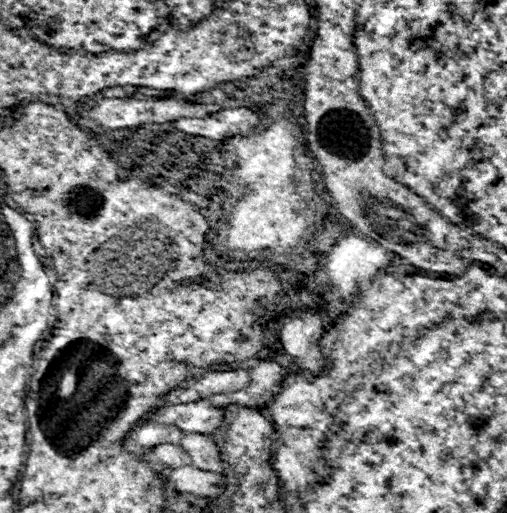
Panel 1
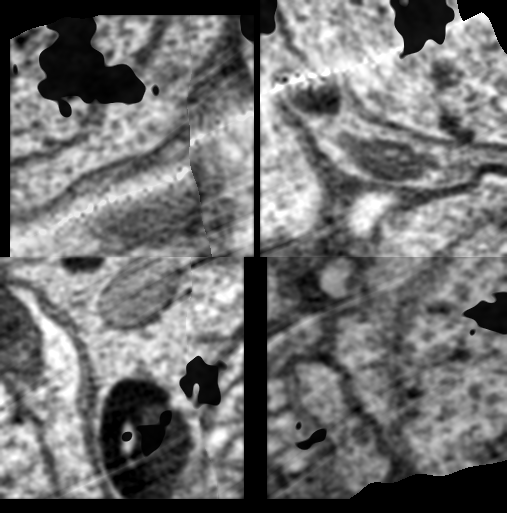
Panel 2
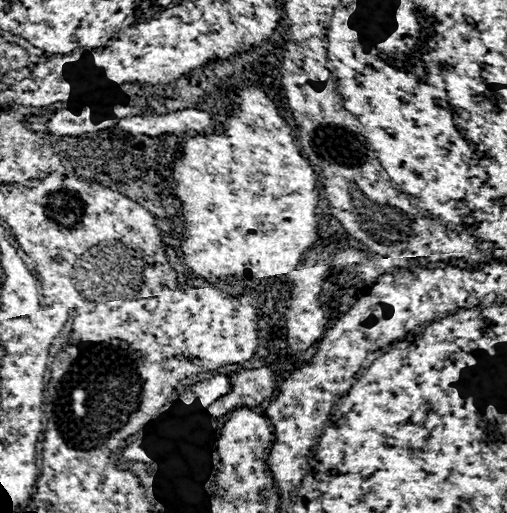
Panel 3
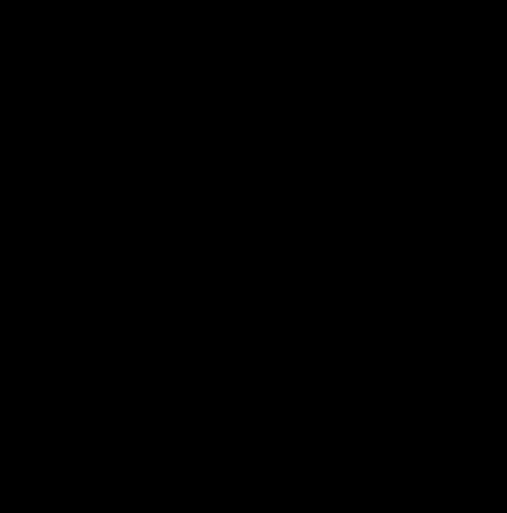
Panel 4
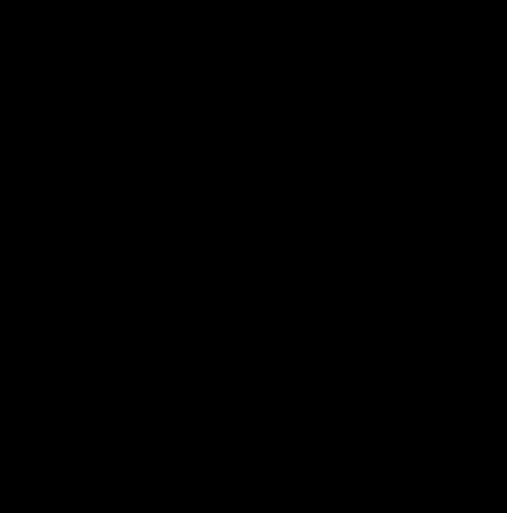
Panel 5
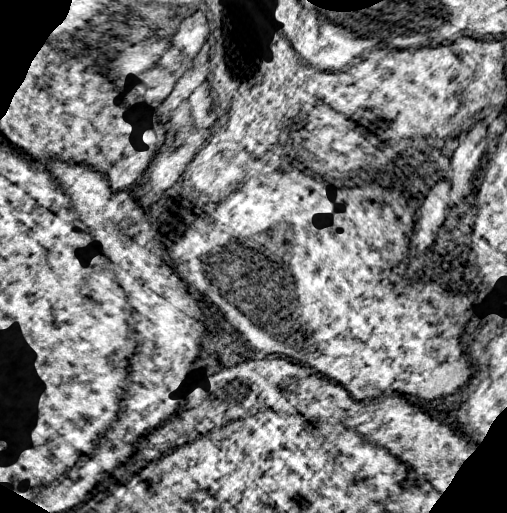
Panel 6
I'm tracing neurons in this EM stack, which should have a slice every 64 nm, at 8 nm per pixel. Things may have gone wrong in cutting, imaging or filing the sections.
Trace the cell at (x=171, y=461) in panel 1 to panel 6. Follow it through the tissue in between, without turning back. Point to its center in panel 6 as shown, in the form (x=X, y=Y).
(x=173, y=59)

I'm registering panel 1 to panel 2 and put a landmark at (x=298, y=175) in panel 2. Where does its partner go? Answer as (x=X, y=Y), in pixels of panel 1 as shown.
(x=298, y=199)

